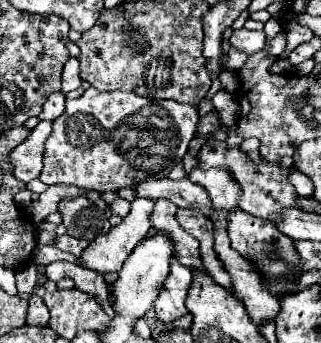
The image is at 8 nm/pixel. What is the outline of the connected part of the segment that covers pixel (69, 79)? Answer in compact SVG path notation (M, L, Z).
M71 57L67 63L65 63L65 69L63 69L63 87L61 87L61 93L69 93L73 89L77 89L81 85L81 79L79 79L79 61L75 57Z

